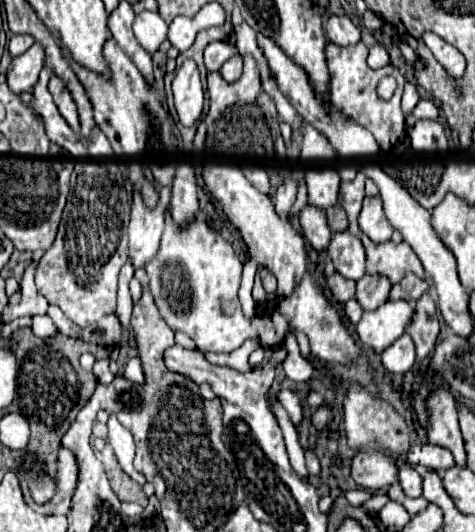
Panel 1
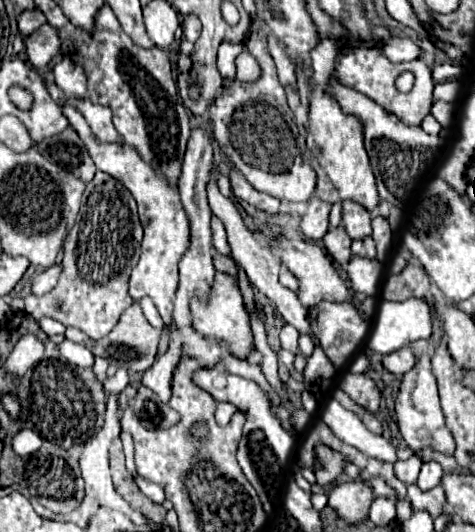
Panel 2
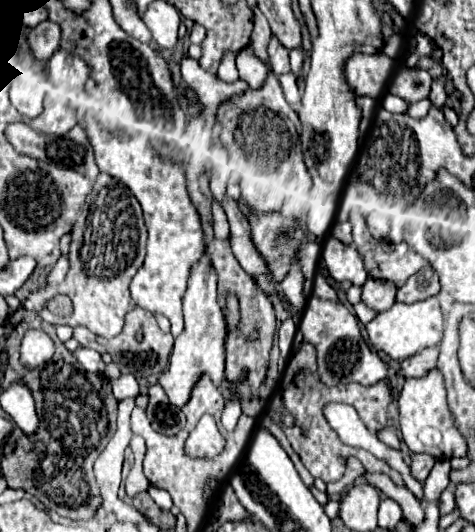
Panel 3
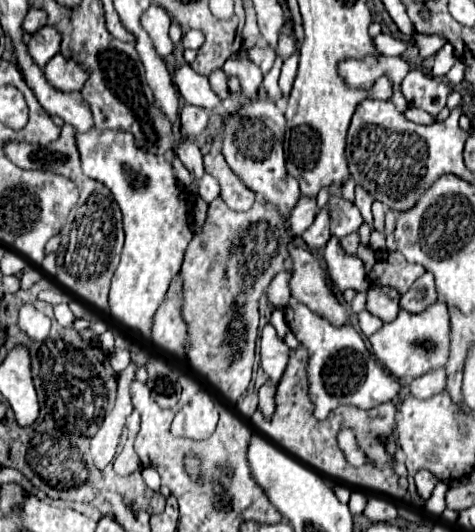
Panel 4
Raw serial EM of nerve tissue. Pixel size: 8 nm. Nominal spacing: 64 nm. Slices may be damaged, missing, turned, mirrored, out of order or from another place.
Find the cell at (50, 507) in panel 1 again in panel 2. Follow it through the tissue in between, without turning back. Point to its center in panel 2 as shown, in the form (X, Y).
(95, 464)

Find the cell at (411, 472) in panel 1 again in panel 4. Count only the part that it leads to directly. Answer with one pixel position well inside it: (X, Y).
(426, 482)

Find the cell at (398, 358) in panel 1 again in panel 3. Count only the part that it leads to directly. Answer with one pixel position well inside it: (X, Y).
(420, 366)

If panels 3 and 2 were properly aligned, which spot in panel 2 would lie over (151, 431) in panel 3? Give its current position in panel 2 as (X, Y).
(143, 428)

